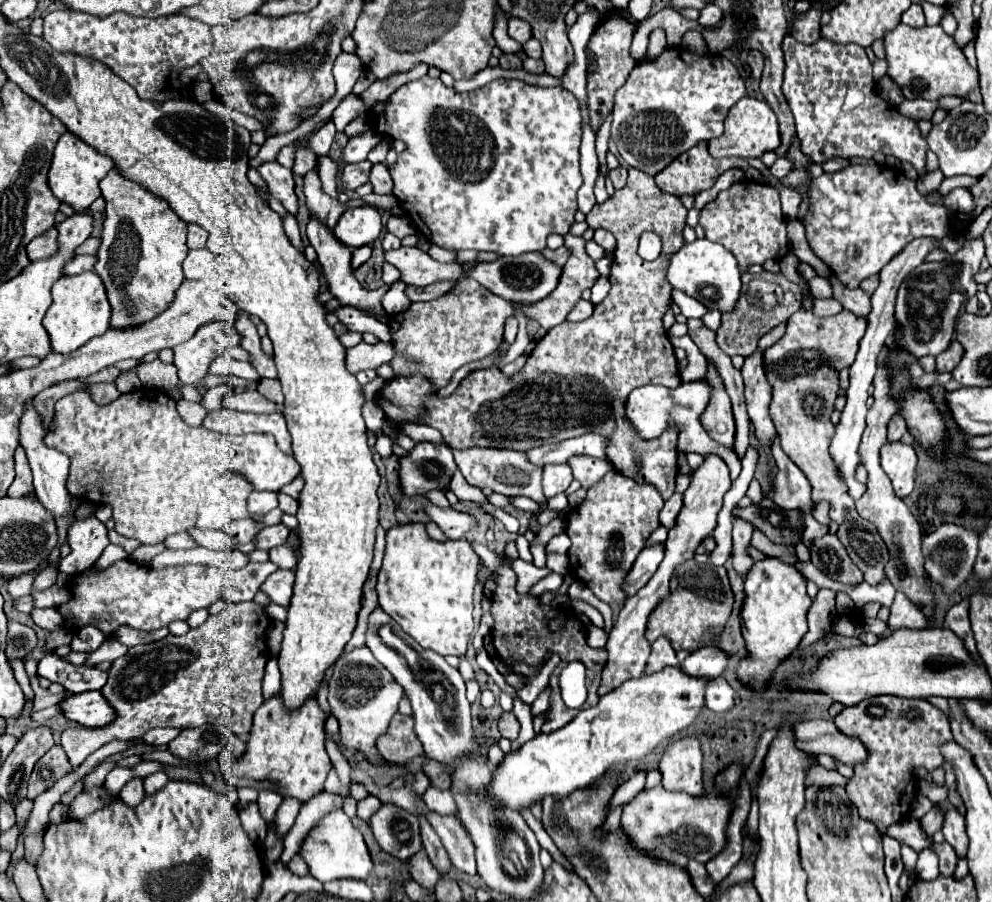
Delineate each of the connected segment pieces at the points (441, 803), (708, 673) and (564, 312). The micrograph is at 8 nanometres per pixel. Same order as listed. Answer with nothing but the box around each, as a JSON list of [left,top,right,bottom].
[[422,786,456,816],[682,644,732,678],[522,234,600,330]]

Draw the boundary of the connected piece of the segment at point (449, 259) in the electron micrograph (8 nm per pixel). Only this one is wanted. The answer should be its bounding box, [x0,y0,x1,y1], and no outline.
[428,244,458,264]

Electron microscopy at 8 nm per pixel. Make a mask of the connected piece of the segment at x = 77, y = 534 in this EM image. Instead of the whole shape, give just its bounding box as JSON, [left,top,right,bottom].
[60,518,110,574]

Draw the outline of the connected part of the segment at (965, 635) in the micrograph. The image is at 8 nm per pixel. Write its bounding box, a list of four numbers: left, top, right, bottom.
[946,598,976,654]

